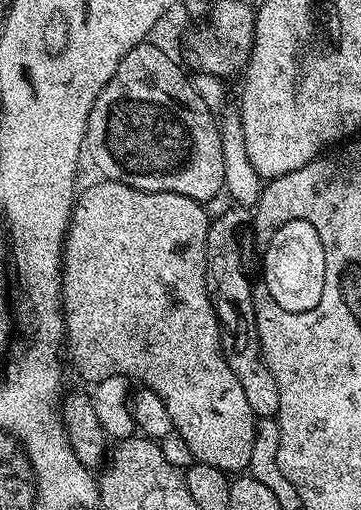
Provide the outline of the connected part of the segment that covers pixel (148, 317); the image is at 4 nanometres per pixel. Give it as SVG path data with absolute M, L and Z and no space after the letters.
M97 180L94 186L89 186L78 193L73 203L73 215L69 221L69 231L65 237L65 254L61 257L61 309L65 312L65 337L67 339L67 354L73 357L73 366L77 369L77 374L83 381L88 384L96 384L99 381L106 380L107 377L117 376L132 380L134 383L140 384L144 389L153 390L158 394L159 399L163 400L163 404L167 406L167 413L171 416L171 424L174 431L179 436L183 436L183 440L187 440L187 448L191 448L194 459L200 465L210 466L211 468L219 468L226 472L245 472L248 471L249 461L251 460L251 444L255 444L255 428L257 427L257 418L251 412L251 404L247 404L247 395L243 393L243 387L239 384L239 380L235 380L235 372L231 372L231 368L227 364L227 360L221 351L221 330L217 327L217 317L213 311L213 305L209 299L207 292L207 284L205 283L205 245L207 244L207 232L211 221L211 214L208 214L206 207L200 202L191 200L187 196L179 196L175 192L143 192L131 188L122 182L111 182L108 180Z

